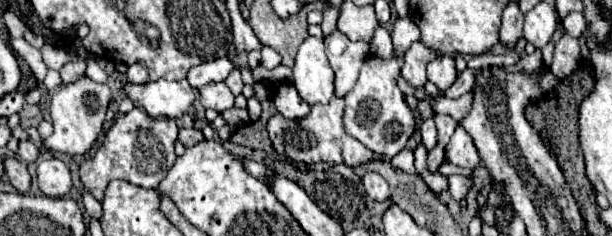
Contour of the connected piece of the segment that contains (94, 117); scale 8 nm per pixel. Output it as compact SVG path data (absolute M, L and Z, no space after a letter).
M82 76L80 80L76 80L74 84L68 86L60 86L50 102L50 114L52 114L52 126L54 126L54 134L44 140L40 146L41 153L45 149L58 150L64 154L86 154L96 138L102 132L102 122L106 116L106 108L110 102L110 88L108 84L96 84L92 82L88 76Z

